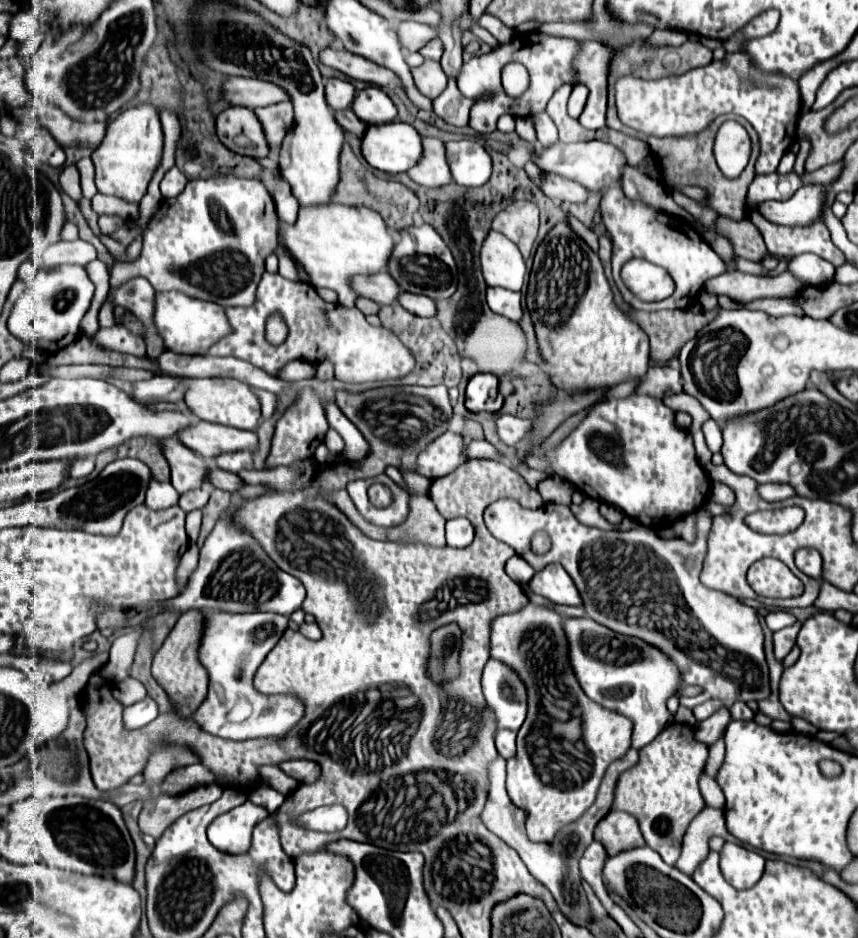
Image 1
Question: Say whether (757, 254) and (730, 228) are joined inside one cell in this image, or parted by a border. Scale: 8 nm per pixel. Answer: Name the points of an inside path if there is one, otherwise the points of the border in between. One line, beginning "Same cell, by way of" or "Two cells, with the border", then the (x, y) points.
Same cell, by way of (757, 252)

